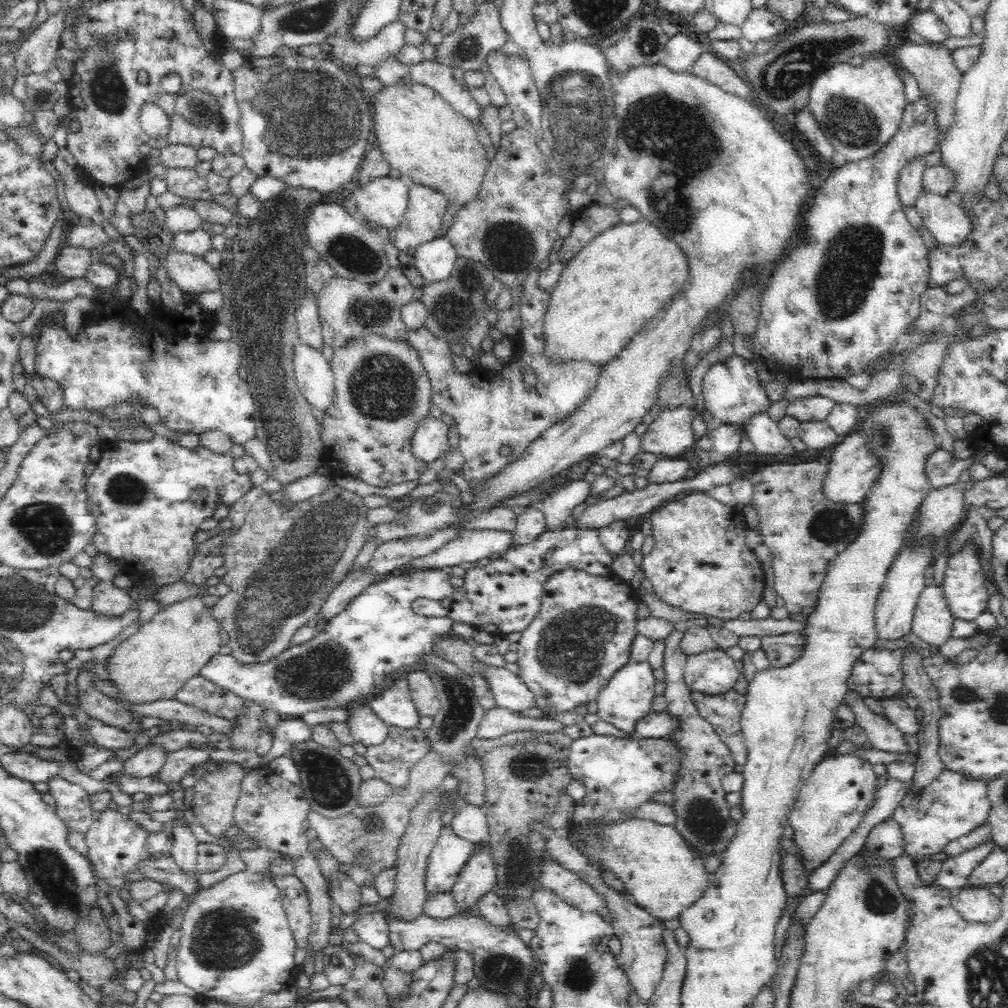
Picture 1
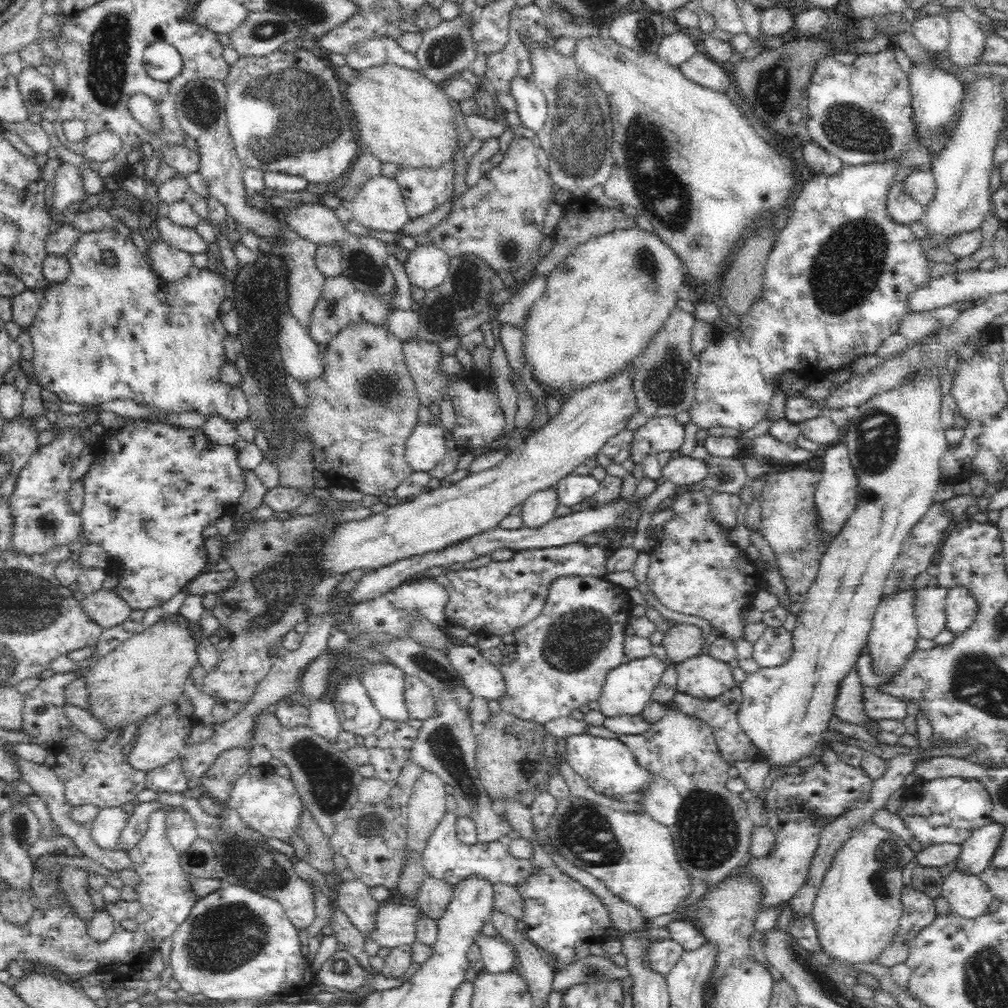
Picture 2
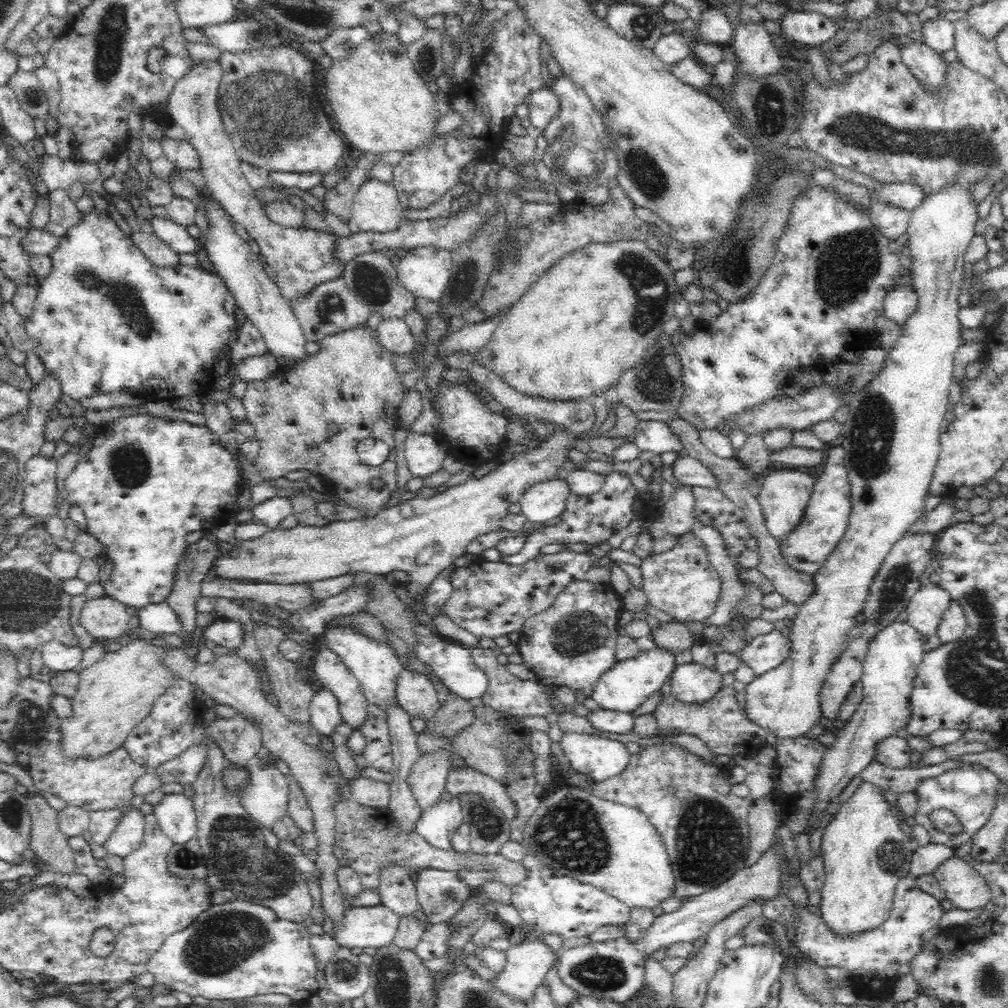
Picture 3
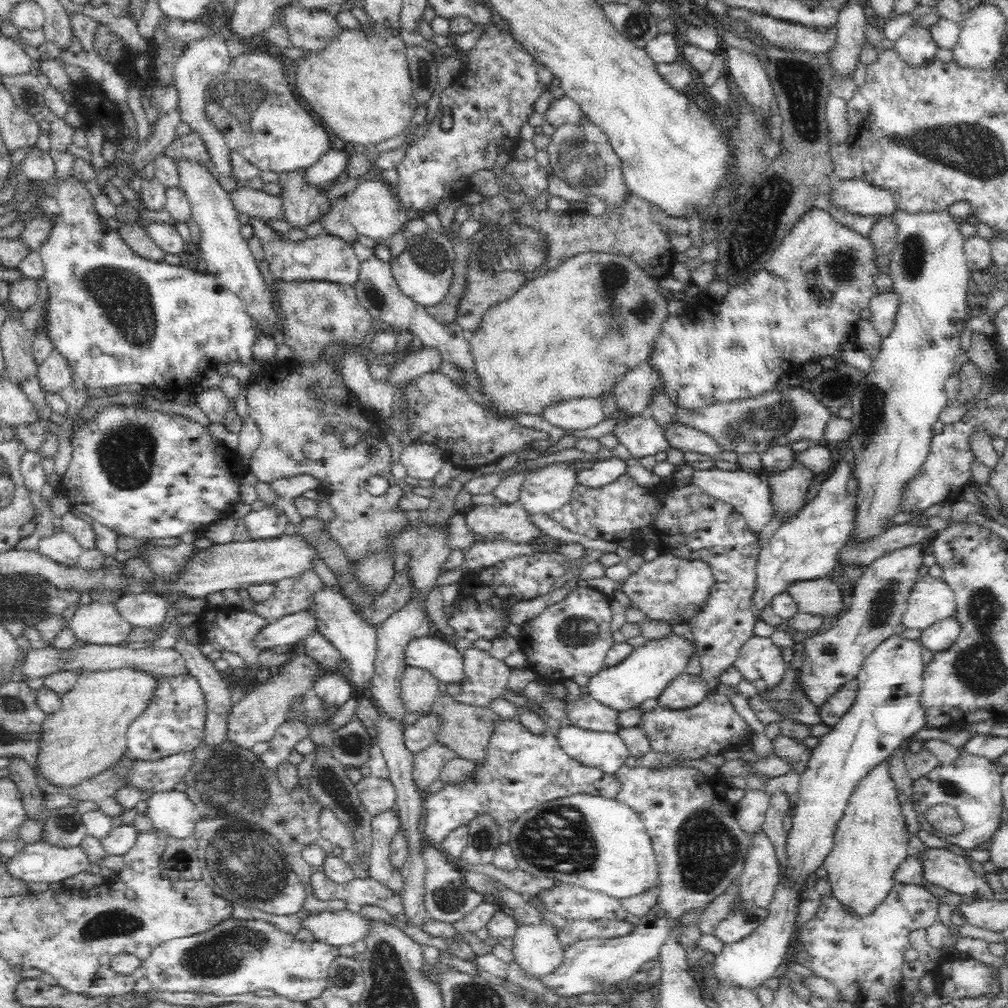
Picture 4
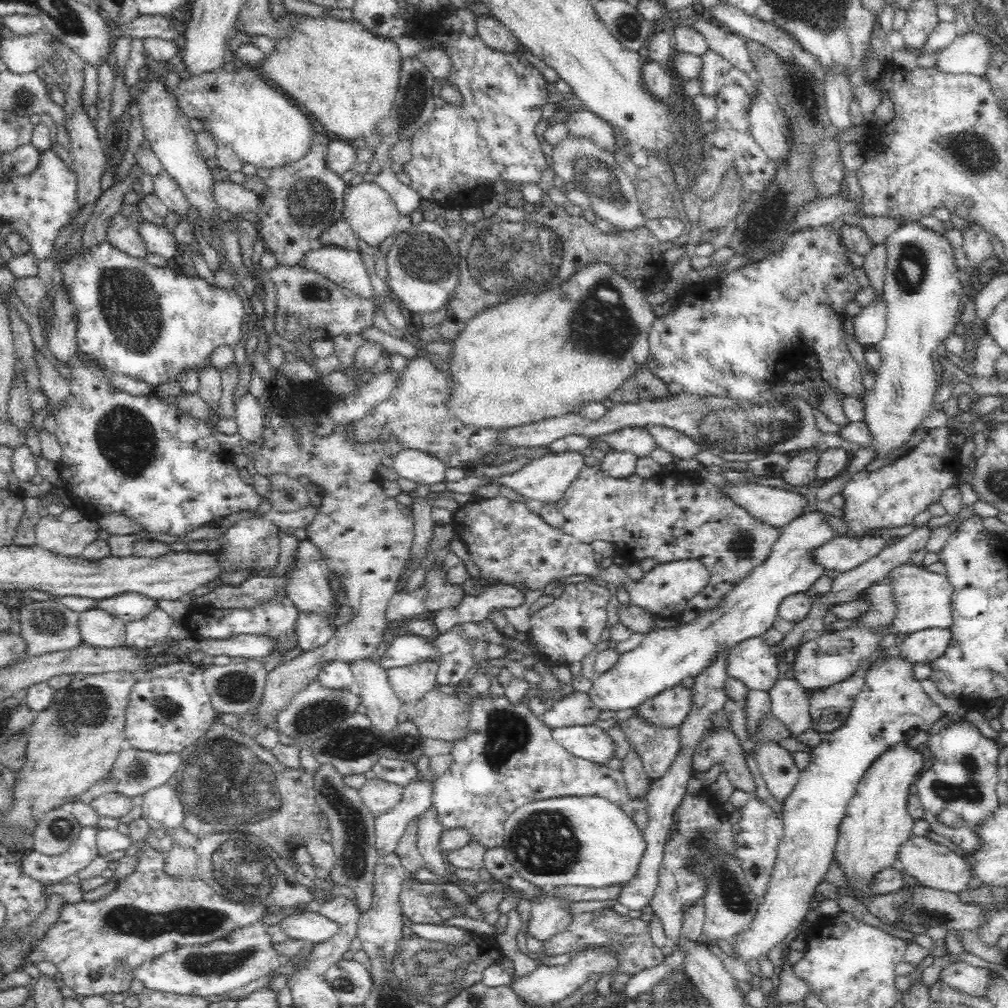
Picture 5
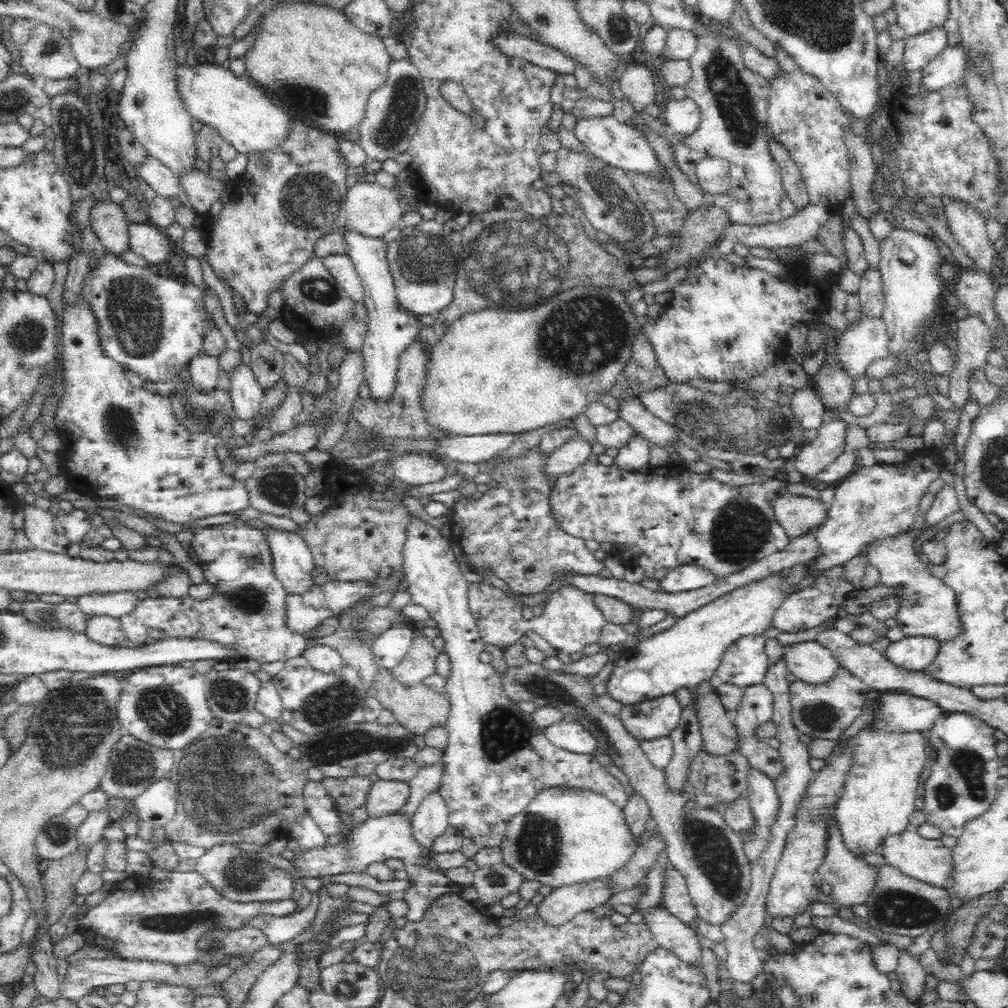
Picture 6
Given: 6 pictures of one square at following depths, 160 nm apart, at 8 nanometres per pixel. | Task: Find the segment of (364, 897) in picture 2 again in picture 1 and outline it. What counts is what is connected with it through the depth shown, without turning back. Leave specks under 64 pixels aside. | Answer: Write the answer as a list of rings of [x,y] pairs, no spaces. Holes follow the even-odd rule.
[[[372,912],[370,915],[359,917],[352,928],[359,936],[360,945],[370,945],[372,948],[382,950],[390,944],[388,922],[382,915],[384,912]]]

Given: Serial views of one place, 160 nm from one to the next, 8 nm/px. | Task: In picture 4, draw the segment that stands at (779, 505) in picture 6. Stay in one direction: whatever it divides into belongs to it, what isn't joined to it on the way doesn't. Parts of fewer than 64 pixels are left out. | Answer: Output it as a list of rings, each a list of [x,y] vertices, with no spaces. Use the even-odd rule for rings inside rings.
[[[716,466],[699,469],[694,472],[693,484],[705,494],[733,506],[747,520],[752,532],[761,532],[762,528],[776,516],[776,505],[772,499],[772,488],[760,473],[737,470],[723,470]]]

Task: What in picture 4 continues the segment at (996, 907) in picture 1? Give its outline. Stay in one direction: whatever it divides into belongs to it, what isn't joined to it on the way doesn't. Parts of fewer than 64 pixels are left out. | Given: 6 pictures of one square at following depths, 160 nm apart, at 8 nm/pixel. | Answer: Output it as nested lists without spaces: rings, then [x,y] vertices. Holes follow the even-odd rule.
[[[933,846],[920,852],[915,850],[913,854],[920,857],[925,883],[940,886],[969,899],[976,896],[979,880],[971,870],[970,863],[962,856]]]

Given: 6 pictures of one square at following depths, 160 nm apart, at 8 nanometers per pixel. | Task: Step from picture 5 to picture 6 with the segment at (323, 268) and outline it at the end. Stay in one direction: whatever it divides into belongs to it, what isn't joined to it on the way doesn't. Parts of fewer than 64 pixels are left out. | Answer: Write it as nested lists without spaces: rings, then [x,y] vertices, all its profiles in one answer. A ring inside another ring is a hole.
[[[346,253],[334,254],[327,256],[323,261],[337,284],[348,293],[348,296],[363,304],[363,284],[349,256]]]

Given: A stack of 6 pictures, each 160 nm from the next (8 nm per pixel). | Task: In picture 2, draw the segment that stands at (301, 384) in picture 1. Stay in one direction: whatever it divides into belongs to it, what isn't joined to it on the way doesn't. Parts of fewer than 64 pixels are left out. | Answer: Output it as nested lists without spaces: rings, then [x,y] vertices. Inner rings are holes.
[[[290,312],[278,314],[277,316],[276,341],[278,342],[278,349],[280,349],[287,375],[298,379],[302,384],[306,384],[306,382],[310,382],[324,373],[324,354],[319,351],[319,344],[309,336],[309,331],[306,331],[298,323],[298,319],[294,318]]]

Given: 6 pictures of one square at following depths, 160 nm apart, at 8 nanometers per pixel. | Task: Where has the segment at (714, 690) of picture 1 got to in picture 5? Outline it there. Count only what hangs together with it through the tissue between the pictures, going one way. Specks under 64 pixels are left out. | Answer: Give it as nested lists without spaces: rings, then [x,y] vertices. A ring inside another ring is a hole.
[[[681,684],[646,699],[634,710],[634,716],[654,728],[680,726],[690,710],[691,691]]]

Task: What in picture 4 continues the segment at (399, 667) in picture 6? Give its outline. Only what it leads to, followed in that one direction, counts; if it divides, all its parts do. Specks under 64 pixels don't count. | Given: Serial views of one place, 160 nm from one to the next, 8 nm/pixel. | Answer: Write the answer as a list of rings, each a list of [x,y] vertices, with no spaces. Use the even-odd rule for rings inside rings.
[[[406,666],[400,677],[400,698],[408,712],[425,713],[439,692],[439,680],[428,670]]]

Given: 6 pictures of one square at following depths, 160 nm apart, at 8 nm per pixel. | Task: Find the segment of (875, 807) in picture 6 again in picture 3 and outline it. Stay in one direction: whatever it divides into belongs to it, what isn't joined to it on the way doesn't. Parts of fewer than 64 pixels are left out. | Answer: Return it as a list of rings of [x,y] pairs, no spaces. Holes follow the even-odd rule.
[[[864,781],[847,802],[838,806],[834,820],[826,826],[822,836],[821,852],[824,853],[825,882],[820,890],[821,900],[817,906],[824,923],[836,935],[855,937],[879,927],[890,916],[898,880],[909,877],[910,864],[916,850],[896,822],[895,813],[882,797],[880,787]]]

